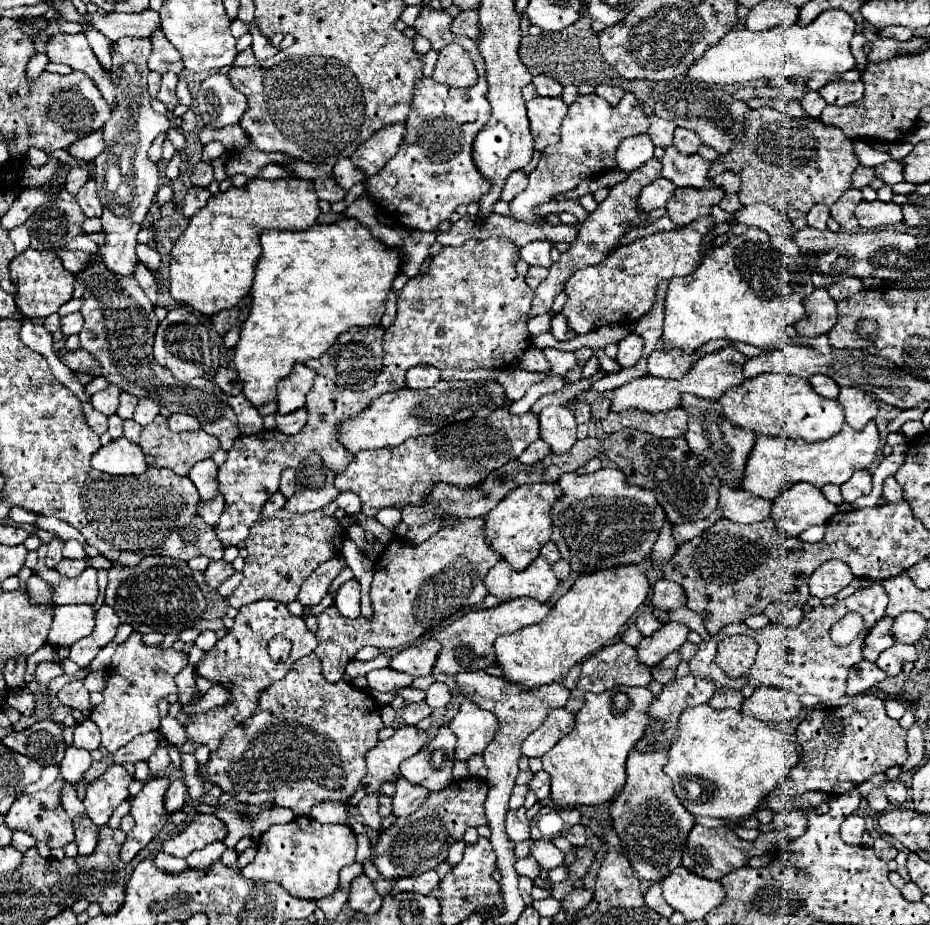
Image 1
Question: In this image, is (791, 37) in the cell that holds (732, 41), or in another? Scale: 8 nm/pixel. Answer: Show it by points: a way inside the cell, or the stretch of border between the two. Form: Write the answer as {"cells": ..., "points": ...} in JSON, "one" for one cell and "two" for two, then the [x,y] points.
{"cells":"one","points":[[783,49]]}

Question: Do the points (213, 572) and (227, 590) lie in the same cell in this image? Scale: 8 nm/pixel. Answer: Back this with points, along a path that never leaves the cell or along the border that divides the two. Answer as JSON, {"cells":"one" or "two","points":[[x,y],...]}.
{"cells":"two","points":[[216,589],[223,582],[225,582],[227,578],[230,578],[236,572]]}

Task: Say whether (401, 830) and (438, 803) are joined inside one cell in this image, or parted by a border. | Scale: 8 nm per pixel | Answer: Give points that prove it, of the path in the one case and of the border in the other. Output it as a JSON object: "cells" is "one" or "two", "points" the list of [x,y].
{"cells":"one","points":[[412,830]]}

